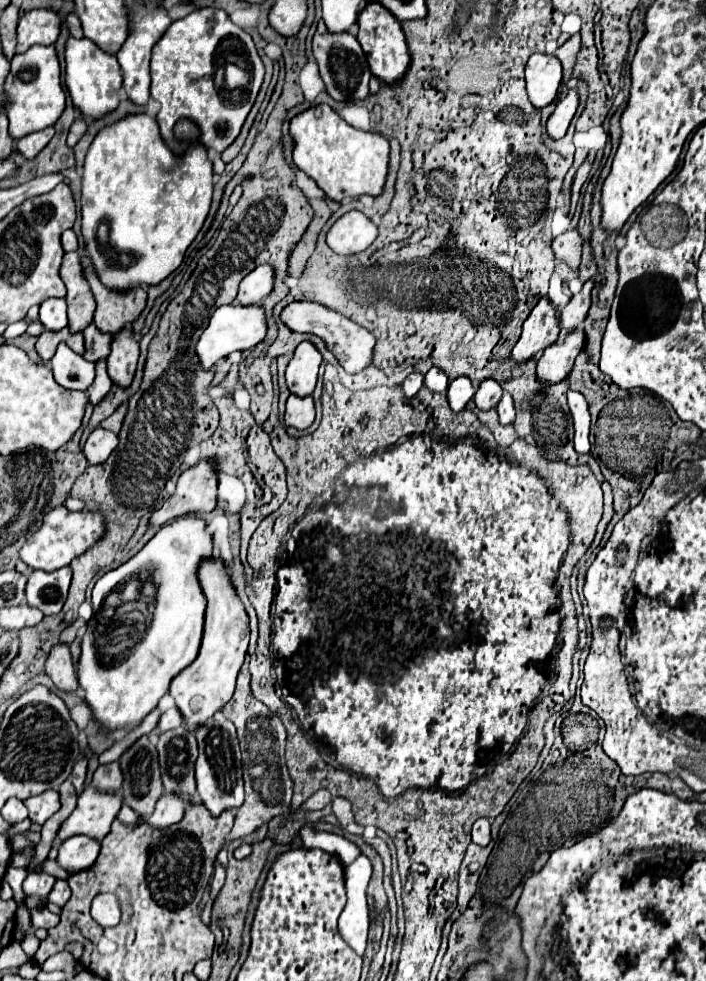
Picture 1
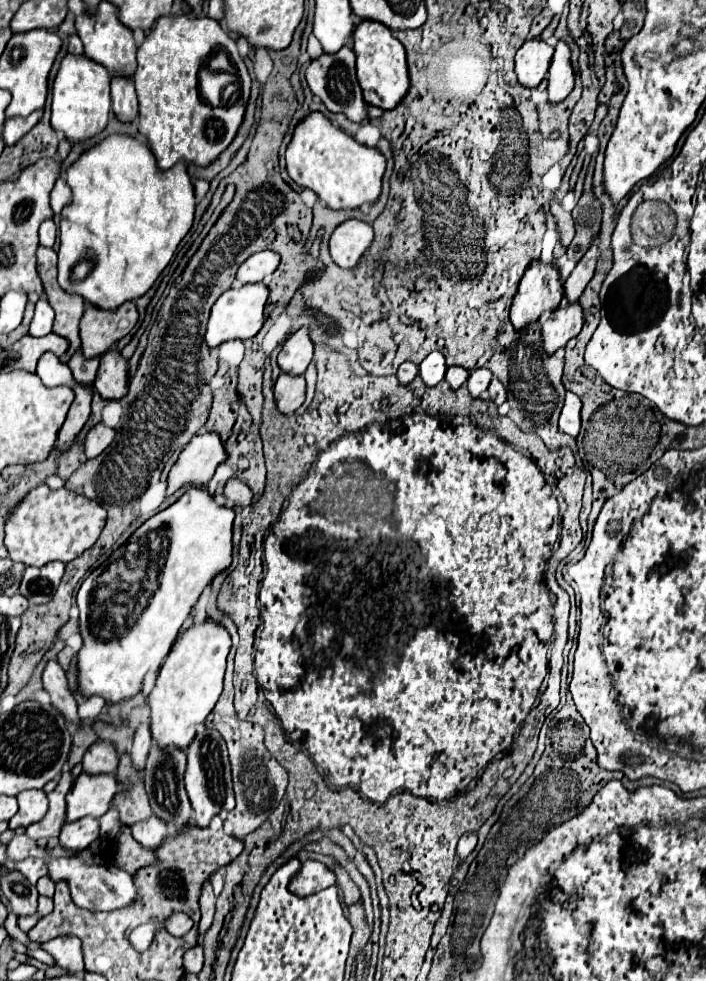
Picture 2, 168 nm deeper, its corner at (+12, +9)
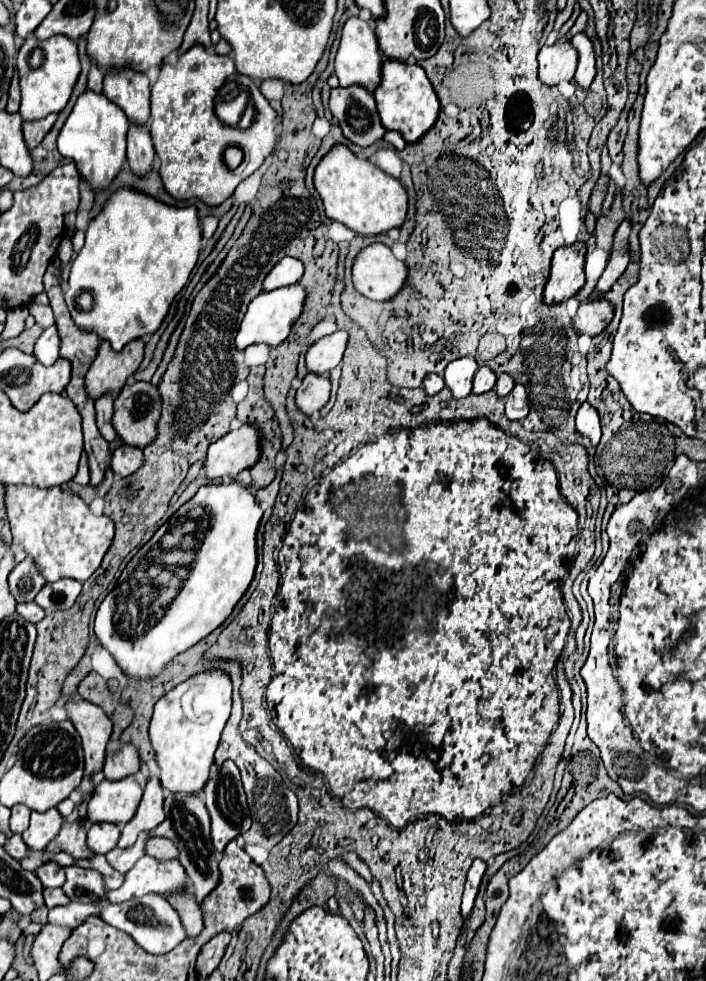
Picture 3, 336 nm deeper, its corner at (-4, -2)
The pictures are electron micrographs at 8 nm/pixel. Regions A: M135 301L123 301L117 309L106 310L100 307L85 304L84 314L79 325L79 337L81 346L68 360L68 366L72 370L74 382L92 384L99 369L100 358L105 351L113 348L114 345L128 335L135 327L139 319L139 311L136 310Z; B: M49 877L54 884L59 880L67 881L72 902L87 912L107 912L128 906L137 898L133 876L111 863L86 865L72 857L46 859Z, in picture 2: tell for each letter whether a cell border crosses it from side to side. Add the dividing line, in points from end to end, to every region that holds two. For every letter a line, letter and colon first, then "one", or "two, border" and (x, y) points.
A: two, border (80, 346), (81, 353), (84, 356), (100, 356)
B: one

